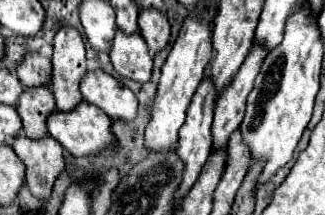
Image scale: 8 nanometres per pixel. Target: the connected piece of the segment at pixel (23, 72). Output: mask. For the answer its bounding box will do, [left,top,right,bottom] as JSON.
[16,53,50,87]

